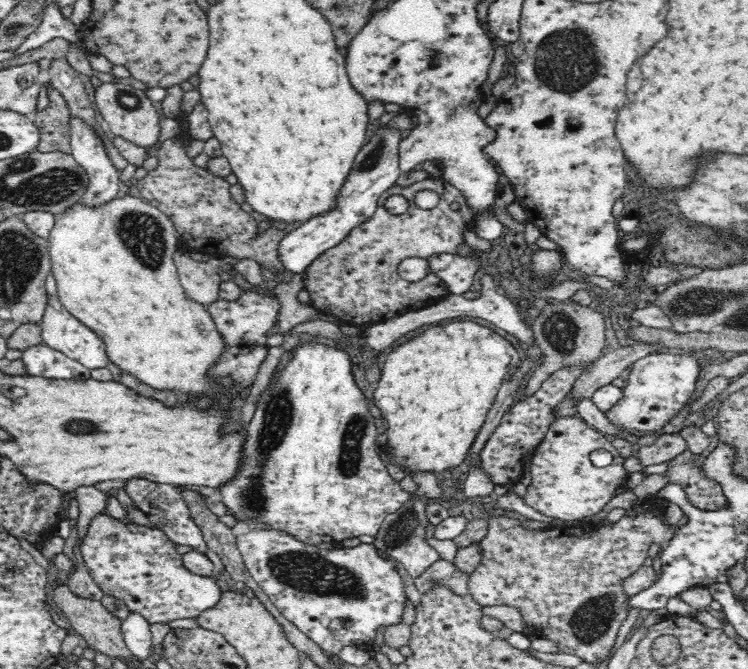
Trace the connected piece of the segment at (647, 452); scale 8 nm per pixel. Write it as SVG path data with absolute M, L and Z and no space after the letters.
M664 433L652 445L640 447L637 458L643 467L654 466L654 464L679 459L686 447L686 441L679 433Z

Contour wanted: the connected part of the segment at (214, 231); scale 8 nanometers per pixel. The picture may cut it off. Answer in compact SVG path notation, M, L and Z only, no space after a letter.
M176 138L163 141L157 151L159 163L156 168L135 182L142 199L171 218L180 249L212 257L228 256L238 261L251 258L264 270L270 270L280 278L286 276L288 269L282 265L278 246L288 232L272 226L260 233L259 222L232 198L228 180L210 173L207 168L194 165L184 148L185 145Z

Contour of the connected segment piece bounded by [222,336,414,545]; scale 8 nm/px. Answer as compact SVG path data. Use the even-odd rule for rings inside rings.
M303 336L303 341L291 350L291 355L285 365L274 372L269 385L264 392L261 392L262 396L259 396L260 400L258 400L254 418L248 426L250 436L248 436L248 444L246 444L246 466L240 472L240 476L230 486L226 486L222 490L223 502L235 512L234 516L240 521L250 519L254 522L254 527L260 528L263 523L271 525L276 530L288 532L292 537L306 545L315 545L321 542L334 544L346 539L357 540L357 537L362 535L370 536L376 540L384 518L402 508L406 502L414 502L414 493L404 490L400 481L396 481L390 476L380 459L380 454L383 451L380 425L378 420L370 413L366 396L354 381L350 354L343 349L320 343L315 337Z

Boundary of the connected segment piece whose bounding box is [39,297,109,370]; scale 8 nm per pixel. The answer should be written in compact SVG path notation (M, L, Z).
M48 298L48 306L46 306L44 317L39 326L41 327L41 337L44 345L63 352L68 358L79 362L90 370L108 366L109 358L100 335L85 326L80 320L72 317L72 314L60 304L58 299Z

